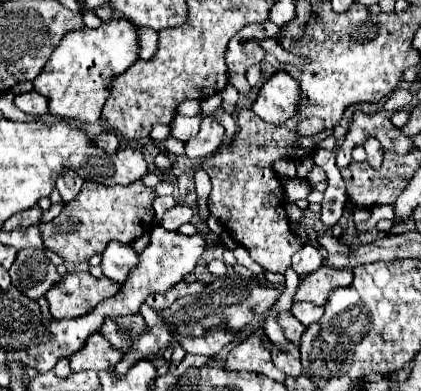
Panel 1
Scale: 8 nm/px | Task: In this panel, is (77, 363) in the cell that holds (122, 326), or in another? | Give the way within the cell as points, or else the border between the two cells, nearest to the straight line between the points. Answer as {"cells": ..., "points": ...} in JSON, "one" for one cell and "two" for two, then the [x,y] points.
{"cells":"two","points":[[99,332],[102,333],[102,336],[105,336],[111,342],[111,345],[113,345],[113,347],[122,350],[124,354]]}

